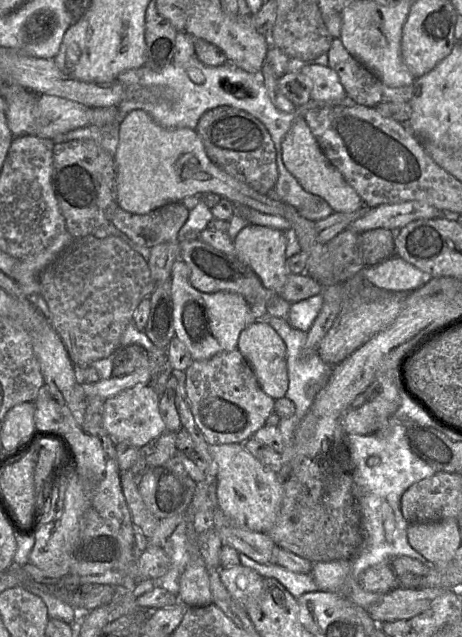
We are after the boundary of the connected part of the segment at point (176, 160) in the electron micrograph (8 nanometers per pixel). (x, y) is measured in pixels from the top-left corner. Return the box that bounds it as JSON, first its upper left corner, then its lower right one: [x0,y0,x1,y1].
[115,109,300,219]

